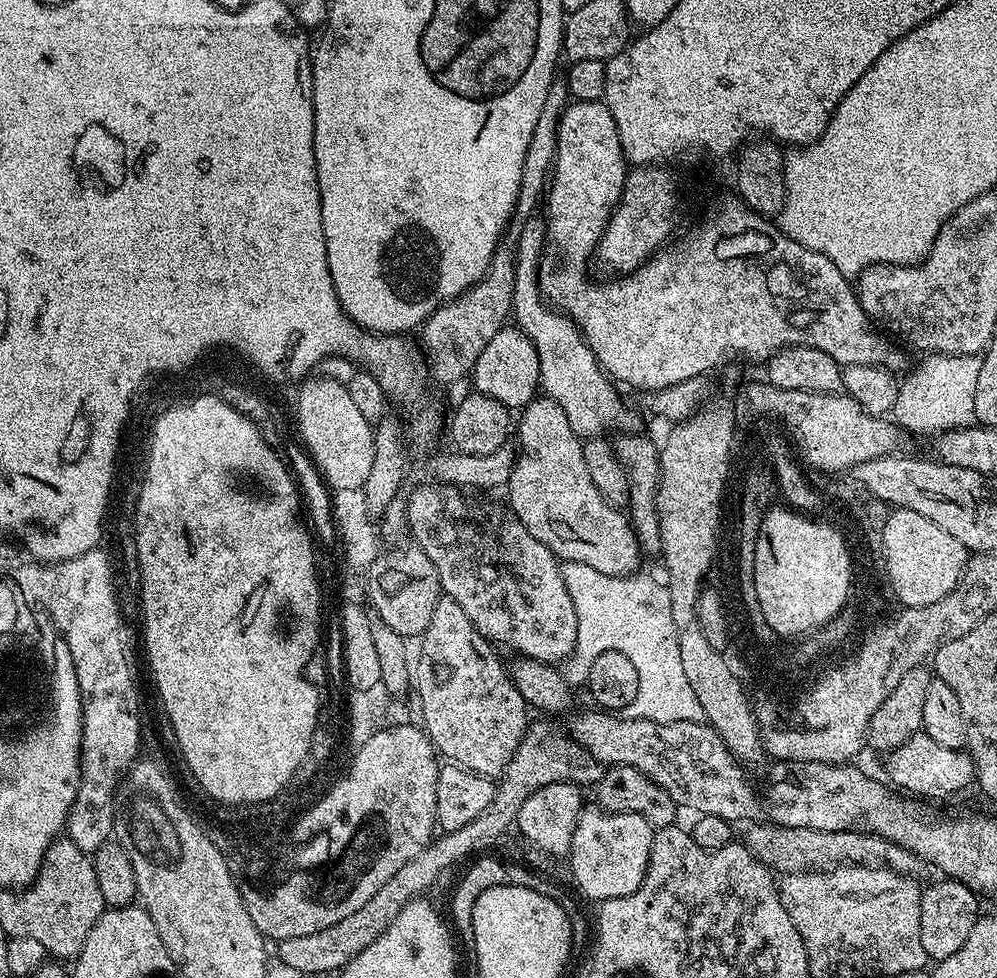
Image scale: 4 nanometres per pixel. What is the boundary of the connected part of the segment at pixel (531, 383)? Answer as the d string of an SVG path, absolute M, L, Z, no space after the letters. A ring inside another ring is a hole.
M505 326L490 338L490 343L482 354L478 354L478 362L474 362L470 373L472 387L477 392L502 402L510 410L522 410L531 400L537 399L540 388L540 363L538 350L526 334L515 326Z

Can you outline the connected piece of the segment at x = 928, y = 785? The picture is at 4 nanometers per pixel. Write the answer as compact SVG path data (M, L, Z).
M923 730L910 737L902 746L893 748L887 753L886 760L889 776L887 779L901 793L923 798L925 801L944 800L947 796L962 791L963 788L973 787L976 778L976 767L968 751L938 746L938 742L934 742L934 738L927 736Z

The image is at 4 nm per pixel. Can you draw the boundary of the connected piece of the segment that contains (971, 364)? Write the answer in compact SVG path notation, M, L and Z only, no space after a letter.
M928 354L923 359L924 361L916 369L913 367L903 377L905 380L899 381L900 389L890 413L891 419L905 433L939 434L952 432L955 428L973 427L977 423L974 410L974 386L978 386L981 357Z

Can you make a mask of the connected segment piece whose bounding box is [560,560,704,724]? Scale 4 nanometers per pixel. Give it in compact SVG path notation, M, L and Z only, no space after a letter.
M563 561L560 573L566 582L566 590L570 590L570 598L574 602L574 614L578 618L577 649L607 650L617 648L630 662L634 662L634 670L638 670L638 694L634 702L626 710L630 720L649 720L659 724L670 722L701 722L704 711L694 695L694 689L682 671L682 657L678 655L678 634L674 630L674 618L670 615L670 594L663 583L651 580L648 576L633 574L631 576L611 576L598 574L594 566L582 566L582 562Z

